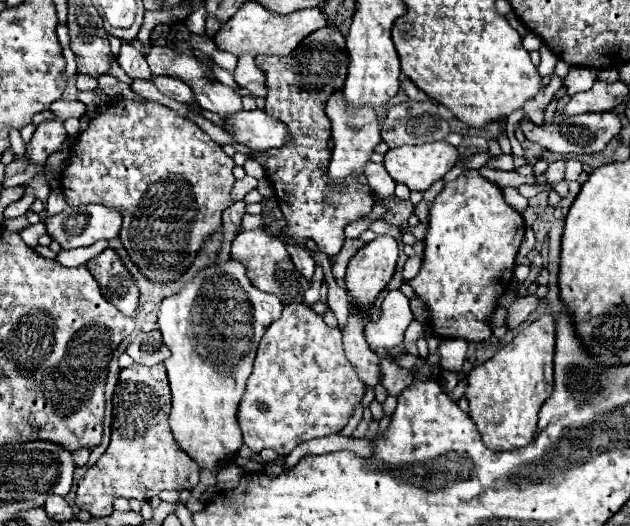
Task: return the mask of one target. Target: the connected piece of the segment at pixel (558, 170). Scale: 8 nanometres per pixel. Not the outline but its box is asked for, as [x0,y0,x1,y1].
[545,160,565,183]

